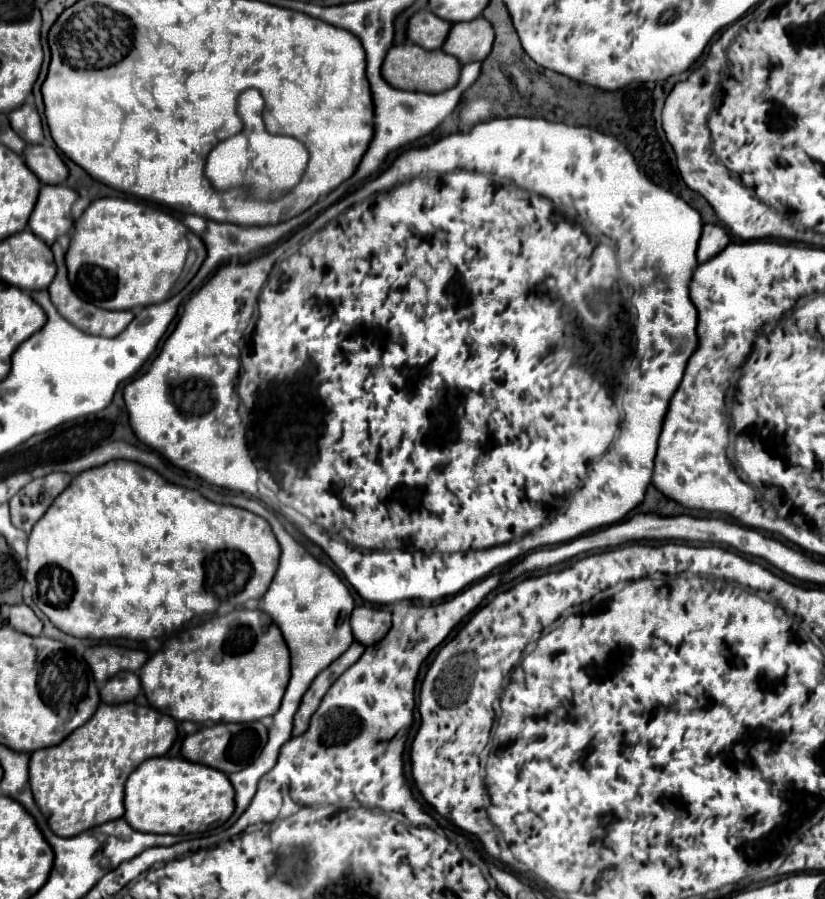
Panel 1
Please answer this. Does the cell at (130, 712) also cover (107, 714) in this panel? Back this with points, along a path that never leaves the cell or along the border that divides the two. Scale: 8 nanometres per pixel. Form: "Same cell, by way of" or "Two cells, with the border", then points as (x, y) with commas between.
Same cell, by way of (118, 711)

